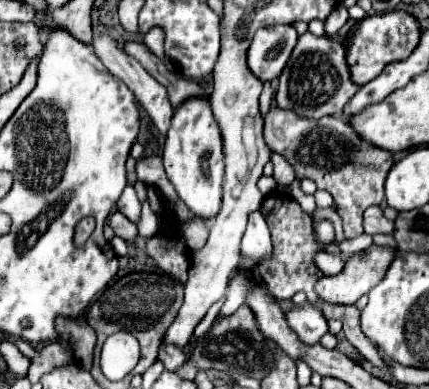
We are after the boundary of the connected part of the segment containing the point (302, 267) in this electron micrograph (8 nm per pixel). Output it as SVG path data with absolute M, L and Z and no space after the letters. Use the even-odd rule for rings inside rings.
M270 193L264 197L264 203L260 207L260 213L264 215L270 233L272 233L272 257L262 259L258 265L260 277L266 281L270 295L284 301L290 299L296 291L304 291L308 295L310 303L318 303L314 293L314 283L324 275L312 261L314 253L320 251L320 245L312 239L312 219L308 213L302 211L302 207L286 193ZM280 199L286 199L280 203ZM282 263L282 265L280 265Z

